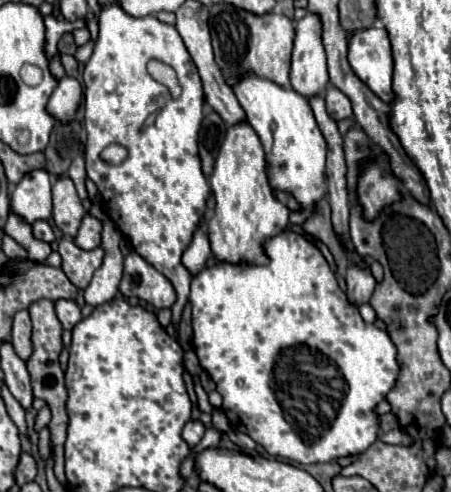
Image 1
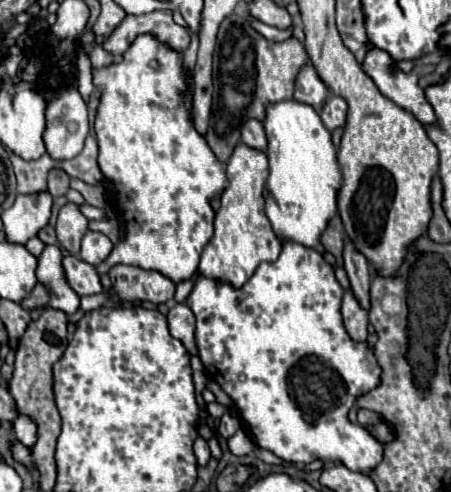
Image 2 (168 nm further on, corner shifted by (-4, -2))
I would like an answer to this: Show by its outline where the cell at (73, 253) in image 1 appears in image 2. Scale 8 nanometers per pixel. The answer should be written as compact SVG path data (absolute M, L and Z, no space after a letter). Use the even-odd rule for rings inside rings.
M69 255L63 259L63 267L65 267L67 283L71 285L71 289L77 295L95 295L95 293L103 291L103 287L99 283L99 275L93 265L85 263L79 257Z

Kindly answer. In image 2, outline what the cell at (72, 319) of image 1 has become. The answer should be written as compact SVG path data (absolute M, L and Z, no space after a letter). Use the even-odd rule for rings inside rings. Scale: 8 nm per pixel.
M47 245L37 257L37 281L49 291L49 305L73 315L79 309L79 295L69 287L63 273L63 253L57 245Z

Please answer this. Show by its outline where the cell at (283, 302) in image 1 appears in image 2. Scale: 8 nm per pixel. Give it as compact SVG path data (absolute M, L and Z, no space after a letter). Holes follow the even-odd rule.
M285 243L279 259L261 263L241 291L235 291L227 283L197 277L185 303L197 317L195 339L205 369L217 375L211 379L233 399L247 433L259 447L289 463L311 463L315 459L339 461L351 471L369 475L383 459L383 445L361 425L349 423L347 411L353 407L357 395L377 387L381 369L365 343L353 343L345 335L339 313L341 299L343 287L321 253L299 243Z

